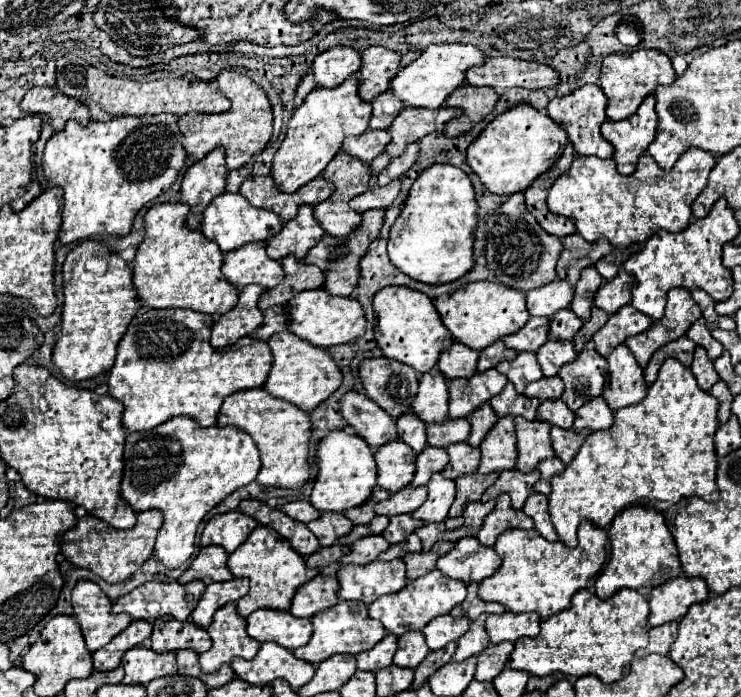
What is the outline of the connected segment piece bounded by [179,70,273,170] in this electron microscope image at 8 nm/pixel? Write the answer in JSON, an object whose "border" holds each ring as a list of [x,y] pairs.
{"border":[[[223,70],[217,76],[217,84],[219,90],[231,98],[233,104],[231,110],[223,114],[201,114],[201,112],[183,114],[179,118],[179,128],[183,130],[183,146],[189,156],[201,160],[213,148],[223,146],[227,152],[227,168],[235,170],[245,166],[257,152],[261,152],[267,146],[273,132],[273,108],[265,90],[239,72]]]}

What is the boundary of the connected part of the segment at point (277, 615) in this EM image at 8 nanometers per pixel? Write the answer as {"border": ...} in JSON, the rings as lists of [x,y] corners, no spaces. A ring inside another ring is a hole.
{"border":[[[255,610],[247,618],[247,634],[257,642],[277,642],[283,648],[305,646],[311,638],[311,620],[299,620],[283,610]]]}

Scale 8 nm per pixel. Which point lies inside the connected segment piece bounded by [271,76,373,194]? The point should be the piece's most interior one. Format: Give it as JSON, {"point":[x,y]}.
{"point":[315,134]}

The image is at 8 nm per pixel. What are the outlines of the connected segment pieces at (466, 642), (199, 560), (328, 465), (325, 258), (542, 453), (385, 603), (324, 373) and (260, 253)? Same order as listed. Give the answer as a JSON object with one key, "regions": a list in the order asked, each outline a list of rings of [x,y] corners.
{"regions":[[[[481,614],[477,620],[473,620],[471,628],[459,638],[457,650],[453,654],[455,662],[463,662],[471,656],[477,656],[489,646],[489,636],[485,632],[485,618],[487,618],[487,614]]],[[[207,546],[199,550],[189,570],[185,570],[177,582],[187,584],[191,580],[203,580],[205,584],[213,584],[213,582],[227,582],[231,578],[233,574],[227,568],[227,552],[219,546]]],[[[335,430],[323,438],[317,450],[317,466],[319,474],[313,482],[311,504],[319,512],[345,512],[349,508],[361,506],[367,502],[377,486],[377,464],[373,458],[373,450],[353,434],[343,430]]],[[[367,210],[363,212],[363,224],[343,236],[343,238],[335,238],[335,236],[329,236],[325,234],[317,246],[313,246],[307,256],[305,256],[305,262],[307,264],[315,264],[321,268],[321,272],[325,274],[325,290],[333,296],[351,296],[353,288],[357,286],[359,282],[359,260],[367,254],[367,248],[371,242],[375,242],[379,238],[379,232],[381,232],[381,226],[383,226],[383,216],[385,216],[385,210]]],[[[517,416],[515,426],[517,426],[517,450],[519,450],[517,468],[521,472],[533,472],[537,470],[541,460],[555,456],[549,438],[551,424],[539,420],[529,422]]],[[[433,570],[427,576],[421,576],[419,580],[409,580],[405,588],[391,596],[381,596],[369,606],[369,616],[379,620],[389,634],[401,636],[409,630],[423,630],[433,618],[441,614],[449,614],[455,606],[459,606],[467,596],[467,588],[461,580],[453,580],[449,576],[443,576],[443,572]]],[[[283,330],[275,336],[271,336],[269,346],[273,350],[273,368],[269,372],[269,378],[263,388],[267,388],[269,394],[293,402],[305,412],[311,412],[321,402],[325,402],[343,382],[343,374],[339,366],[331,360],[329,352],[325,348],[317,348],[313,344],[307,344],[307,340],[301,340],[299,336],[291,334],[289,330]]],[[[259,242],[227,252],[223,258],[223,276],[239,290],[247,284],[261,284],[267,290],[275,288],[283,280],[283,268],[281,262],[267,256],[265,248],[267,244]]]]}

